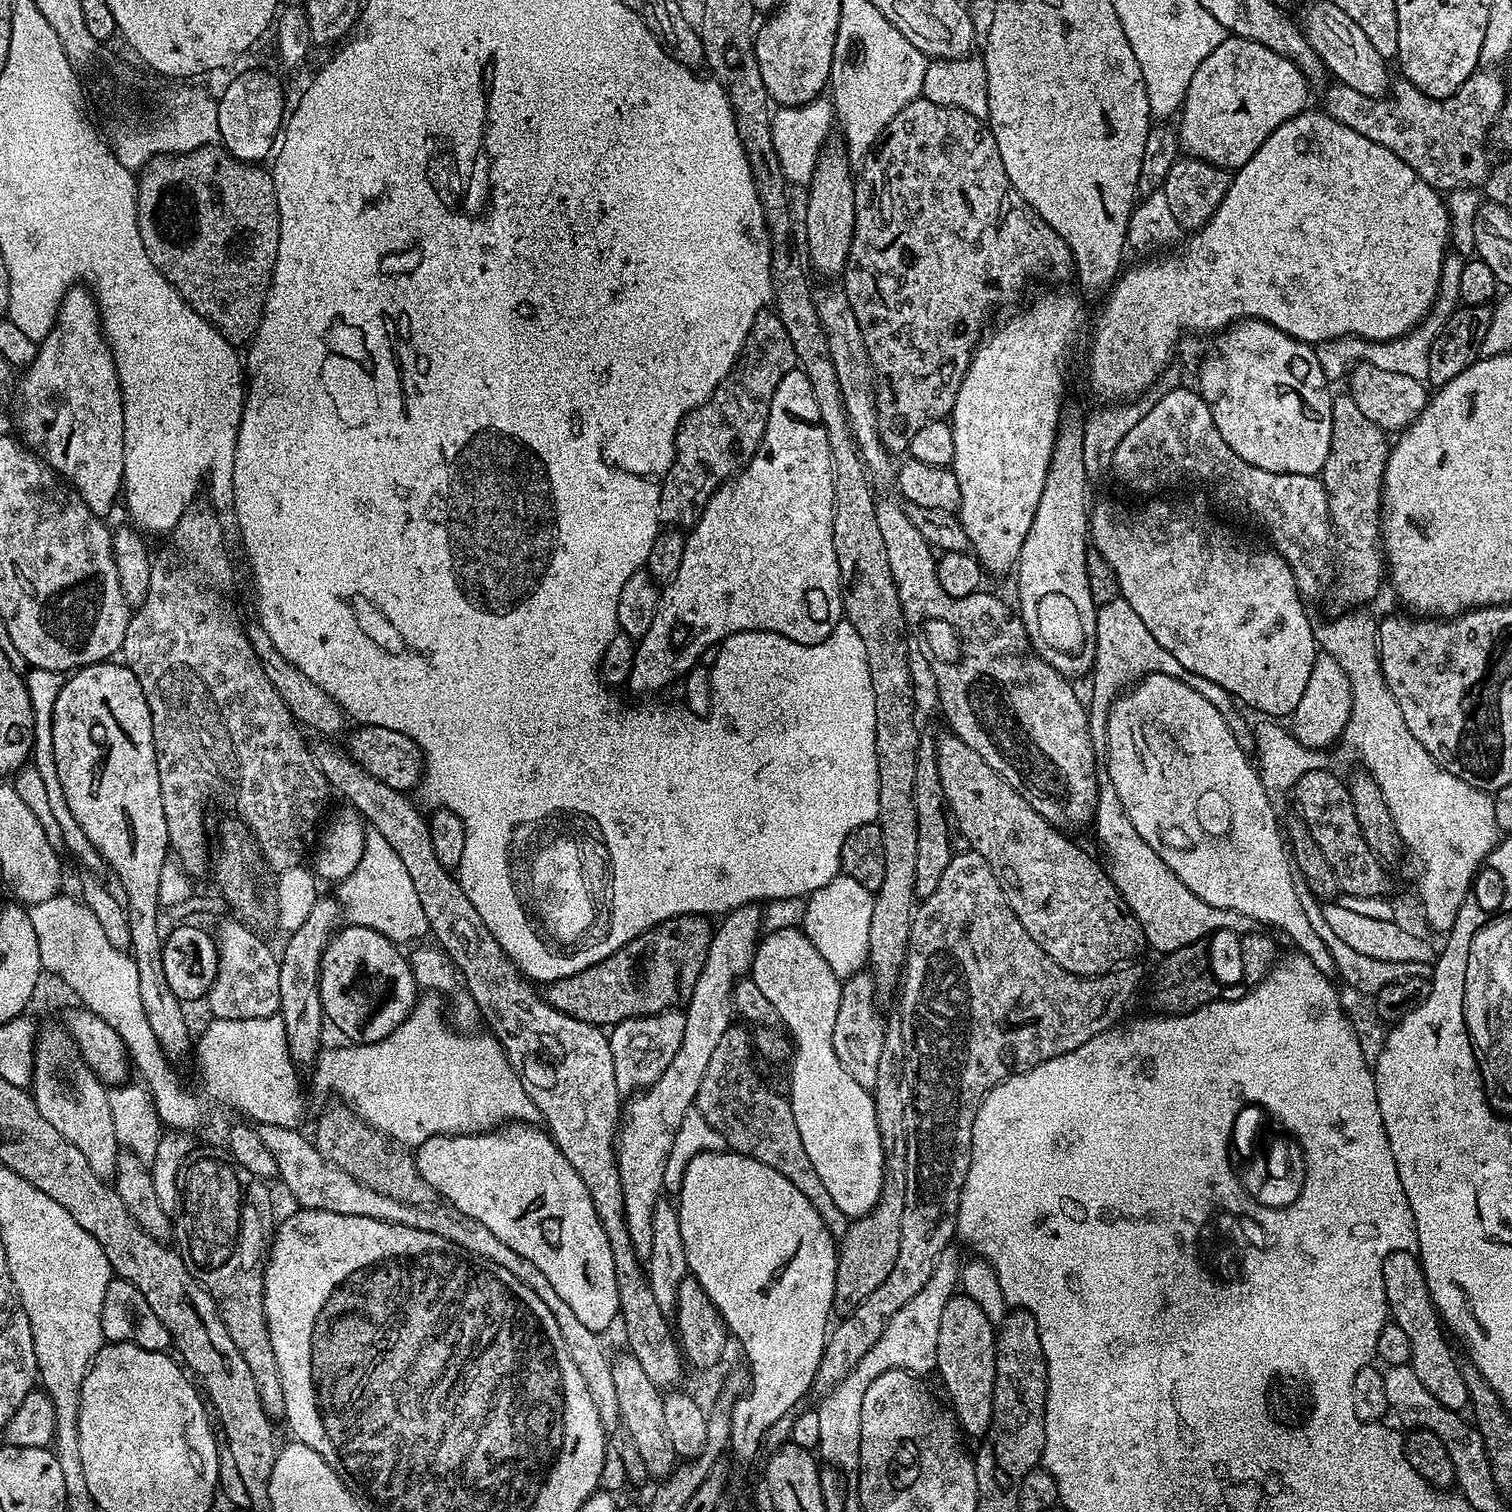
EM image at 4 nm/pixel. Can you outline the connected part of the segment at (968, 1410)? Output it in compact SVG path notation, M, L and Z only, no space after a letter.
M953 1294L942 1310L942 1323L938 1325L938 1354L935 1371L948 1391L950 1405L956 1423L965 1437L982 1438L992 1421L992 1399L996 1377L997 1329L982 1314L982 1306L969 1296Z

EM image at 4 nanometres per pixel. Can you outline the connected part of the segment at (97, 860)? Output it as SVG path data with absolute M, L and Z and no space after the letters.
M29 667L26 672L26 683L30 694L30 704L34 710L34 734L32 735L32 754L30 762L42 774L42 782L46 782L46 798L50 801L50 810L54 813L54 819L58 826L62 826L62 845L80 862L81 866L91 875L103 877L106 872L106 865L100 851L86 838L82 826L74 819L74 813L70 811L70 805L66 803L66 794L62 790L62 781L58 779L58 766L54 766L54 746L50 743L50 725L52 722L52 711L54 702L58 698L58 690L62 683L62 676L59 672L42 670L41 668Z

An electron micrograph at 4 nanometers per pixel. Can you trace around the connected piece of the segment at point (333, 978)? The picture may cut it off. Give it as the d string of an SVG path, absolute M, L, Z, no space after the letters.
M357 924L337 931L324 948L320 963L320 997L324 1014L332 1024L354 1044L376 1044L402 1026L418 999L418 985L409 957L369 928Z

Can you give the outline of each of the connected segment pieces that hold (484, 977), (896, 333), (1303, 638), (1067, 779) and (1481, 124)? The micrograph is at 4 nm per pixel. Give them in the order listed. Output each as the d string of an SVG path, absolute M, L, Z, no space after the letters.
M316 738L316 741L311 741L310 751L313 758L316 760L318 770L322 770L322 774L326 778L329 789L333 793L336 792L344 799L355 811L359 812L361 817L371 826L371 829L378 834L382 834L382 838L386 842L390 842L390 846L394 850L394 854L398 854L398 858L402 858L402 866L406 866L406 874L410 874L410 882L414 882L414 894L418 894L418 902L422 906L422 910L426 913L426 928L432 936L437 945L443 949L445 955L452 960L455 964L457 973L462 977L463 987L467 993L472 996L476 1003L479 1015L482 1017L483 1023L488 1023L487 1031L496 1037L497 1042L504 1048L504 1053L508 1055L508 1060L512 1063L512 1068L520 1075L522 1086L526 1090L526 1094L530 1094L530 1098L534 1102L539 1119L546 1125L546 1131L552 1140L562 1150L562 1154L566 1154L566 1162L570 1162L570 1166L574 1166L574 1170L578 1170L578 1178L582 1178L582 1182L586 1182L586 1190L590 1190L590 1198L594 1202L594 1210L598 1214L598 1218L602 1222L602 1230L606 1230L606 1238L610 1238L610 1250L614 1253L614 1274L618 1282L618 1298L620 1299L620 1316L622 1317L622 1324L624 1320L624 1328L628 1331L628 1348L627 1351L634 1358L638 1358L638 1362L642 1365L642 1370L650 1378L650 1382L654 1382L654 1386L658 1386L661 1390L672 1390L677 1387L676 1384L680 1380L680 1375L683 1374L684 1368L686 1369L685 1361L682 1359L682 1348L678 1343L678 1337L674 1331L673 1325L670 1323L669 1317L662 1314L662 1310L658 1310L658 1302L654 1302L654 1294L648 1285L648 1278L646 1275L645 1265L642 1263L641 1256L634 1250L634 1246L630 1242L630 1230L626 1230L626 1218L624 1217L624 1207L622 1206L622 1178L618 1174L618 1162L616 1161L616 1142L618 1139L618 1127L622 1120L622 1094L616 1085L614 1078L614 1054L610 1054L610 1042L608 1041L609 1033L603 1027L595 1024L587 1024L578 1018L574 1018L570 1014L562 1014L562 1010L554 1010L554 1006L550 1006L544 1001L543 995L539 991L535 992L533 985L522 975L519 968L512 963L512 960L502 950L502 946L498 946L498 942L494 938L494 934L490 934L490 930L486 926L486 922L482 922L482 918L478 914L478 910L474 910L474 902L470 902L470 898L466 898L466 894L462 890L459 879L449 869L442 866L442 862L438 862L438 857L434 854L434 842L432 835L428 829L429 821L426 816L423 816L414 805L408 801L409 797L405 793L394 790L390 786L386 786L386 782L378 782L378 778L374 778L374 774L366 774L366 770L362 770L362 766L358 766L356 760L352 759L351 755L343 747L340 748L328 738Z
M923 98L910 102L910 106L901 110L894 117L894 122L882 130L879 140L870 149L859 169L855 183L854 238L850 242L850 254L842 273L842 287L850 302L850 310L854 310L854 318L858 318L858 330L862 330L862 342L866 342L869 362L872 364L878 434L882 438L882 446L886 446L890 453L904 454L910 446L910 438L914 438L914 434L918 434L926 422L951 417L954 398L958 398L958 390L972 361L972 353L985 335L984 323L987 322L992 307L995 304L1010 303L1023 290L1027 280L1064 280L1067 276L1071 277L1074 272L1072 251L1067 242L1026 203L1022 194L1014 190L1010 178L1006 178L1006 166L1002 164L1002 154L998 154L998 142L994 142L992 131L978 118L957 108L935 105Z
M1152 498L1149 504L1144 504L1135 512L1132 508L1123 508L1120 504L1115 504L1112 500L1100 500L1091 505L1090 508L1090 540L1095 551L1110 562L1114 574L1118 578L1120 596L1126 602L1130 602L1130 607L1134 609L1134 614L1142 618L1146 630L1154 634L1158 646L1165 648L1186 670L1206 678L1206 682L1214 682L1214 686L1222 686L1231 694L1232 699L1239 702L1245 709L1257 708L1264 712L1268 718L1288 718L1292 715L1298 702L1305 693L1306 682L1309 681L1310 670L1314 667L1315 658L1318 653L1318 636L1312 632L1312 620L1308 617L1308 612L1304 609L1305 599L1300 595L1300 588L1296 585L1296 579L1292 574L1292 568L1281 558L1280 553L1271 546L1265 548L1251 548L1248 544L1239 544L1232 537L1232 532L1228 528L1223 528L1216 520L1211 520L1204 512L1187 512L1184 508L1179 508L1176 504L1167 504L1164 500Z
M881 495L876 501L878 530L882 530L882 543L886 545L886 559L890 561L890 574L894 574L894 586L898 590L898 602L902 606L904 623L915 647L916 644L920 647L921 658L928 663L928 668L932 671L932 680L936 683L937 694L940 695L940 708L944 711L945 718L948 719L947 727L953 735L962 738L962 742L966 742L966 746L970 746L970 750L975 750L982 757L982 762L986 762L986 766L990 766L990 770L994 770L1002 779L1010 782L1010 786L1014 786L1014 790L1018 790L1018 794L1022 794L1022 798L1026 798L1026 802L1030 802L1030 806L1034 806L1034 810L1038 810L1038 814L1042 814L1042 818L1046 818L1061 830L1080 828L1083 824L1091 825L1096 814L1096 799L1100 793L1100 784L1098 779L1096 780L1096 748L1092 745L1095 744L1094 737L1088 729L1089 709L1086 707L1085 701L1083 704L1076 697L1076 692L1072 689L1073 681L1069 677L1063 676L1058 670L1054 670L1054 666L1046 663L1032 649L1032 643L1026 634L1026 626L1020 621L1013 605L1011 608L1010 605L1003 604L998 597L991 596L987 590L975 592L966 598L950 598L950 594L946 594L946 590L942 590L942 586L938 583L937 557L934 555L933 549L923 540L917 527L910 522L910 518L905 512L905 505L895 495L893 496Z
M1481 67L1470 78L1466 78L1466 82L1462 82L1457 92L1441 100L1422 94L1422 90L1406 79L1397 80L1397 84L1395 81L1391 85L1390 94L1381 96L1367 96L1342 83L1333 83L1333 88L1324 96L1323 111L1330 118L1350 126L1350 130L1358 130L1362 138L1370 138L1370 142L1378 142L1378 146L1386 146L1386 150L1398 154L1406 166L1414 169L1429 186L1441 193L1449 194L1455 188L1468 188L1471 184L1483 185L1490 171L1487 144L1490 144L1492 125L1503 110L1505 77L1491 67Z

